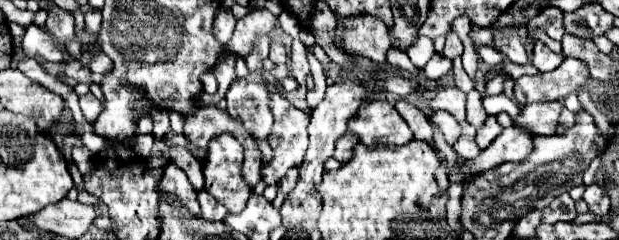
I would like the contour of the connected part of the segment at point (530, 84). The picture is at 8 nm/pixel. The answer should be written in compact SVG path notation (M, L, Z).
M565 58L563 64L551 72L517 78L513 94L523 106L533 102L563 100L571 92L579 90L579 86L583 86L589 78L589 70L583 62L575 58Z

